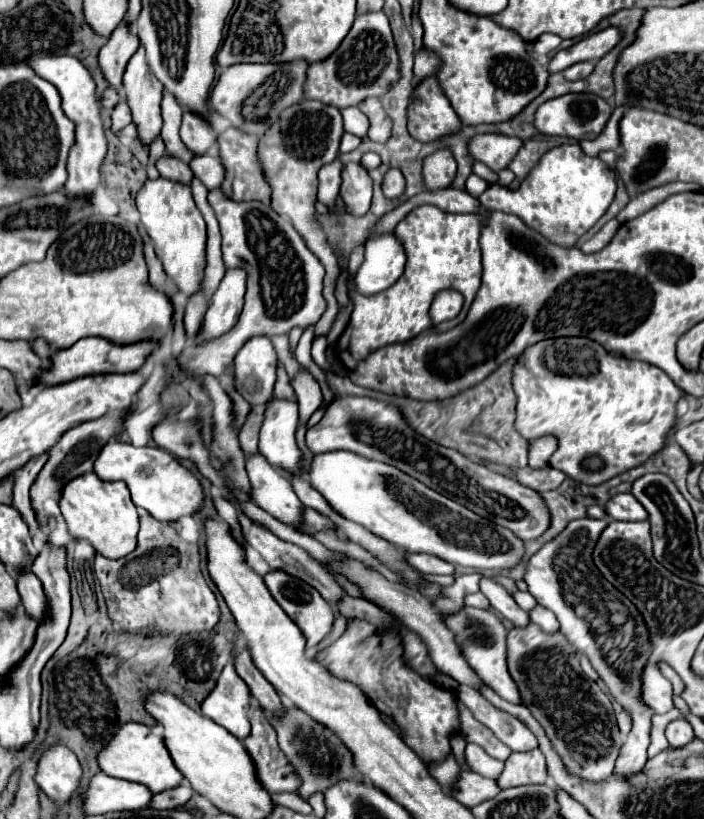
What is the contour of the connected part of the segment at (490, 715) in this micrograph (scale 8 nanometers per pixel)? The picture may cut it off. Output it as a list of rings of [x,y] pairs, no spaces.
[[[459,686],[457,696],[459,700],[463,700],[463,704],[467,704],[467,708],[471,708],[473,716],[513,752],[527,752],[537,746],[537,738],[529,732],[529,728],[525,728],[523,722],[515,720],[515,716],[511,716],[509,712],[499,712],[499,708],[487,704],[487,700],[483,700],[477,690]]]

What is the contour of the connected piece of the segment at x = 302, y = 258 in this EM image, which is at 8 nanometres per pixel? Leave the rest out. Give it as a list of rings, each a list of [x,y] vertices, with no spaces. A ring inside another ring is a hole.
[[[213,188],[209,192],[209,204],[213,206],[221,226],[221,250],[225,266],[241,266],[247,270],[245,306],[231,332],[193,346],[191,342],[187,342],[179,364],[183,366],[183,370],[193,372],[199,378],[203,378],[203,374],[213,374],[223,388],[230,388],[233,382],[229,376],[229,366],[235,358],[235,352],[239,352],[239,348],[247,340],[255,336],[287,334],[293,326],[307,328],[321,318],[321,314],[325,312],[325,300],[321,296],[325,268],[319,258],[307,248],[303,236],[295,232],[291,220],[281,218],[277,212],[273,212],[271,206],[261,204],[259,200],[227,200],[221,188]]]

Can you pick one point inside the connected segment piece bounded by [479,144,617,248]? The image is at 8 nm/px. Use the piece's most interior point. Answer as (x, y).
(567, 192)

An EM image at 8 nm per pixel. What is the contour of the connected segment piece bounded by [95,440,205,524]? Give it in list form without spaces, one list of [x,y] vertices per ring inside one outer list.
[[[111,440],[103,446],[99,458],[95,460],[95,474],[101,480],[123,480],[131,490],[135,506],[145,508],[155,520],[165,524],[177,522],[183,516],[197,514],[205,500],[203,486],[197,476],[163,448],[137,448],[133,444]]]

